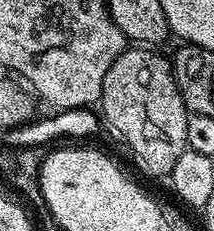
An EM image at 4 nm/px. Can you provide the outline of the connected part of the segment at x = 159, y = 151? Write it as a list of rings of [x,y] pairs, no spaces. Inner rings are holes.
[[[126,48],[110,64],[110,72],[106,72],[106,80],[102,84],[102,92],[98,103],[102,111],[103,121],[128,145],[133,154],[132,162],[148,178],[167,179],[172,173],[178,156],[188,149],[186,140],[186,120],[189,112],[184,106],[182,96],[178,92],[178,84],[172,75],[172,64],[167,57],[155,54],[152,48]]]

